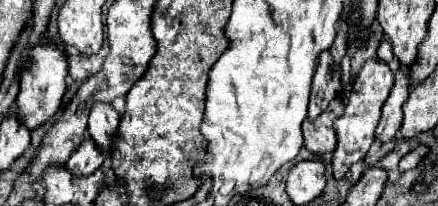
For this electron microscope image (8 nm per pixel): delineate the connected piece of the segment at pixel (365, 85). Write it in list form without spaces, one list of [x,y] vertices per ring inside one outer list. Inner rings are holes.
[[[371,60],[371,62],[363,64],[361,72],[355,78],[353,94],[349,96],[349,104],[345,106],[343,116],[339,116],[335,120],[337,146],[335,146],[333,158],[331,158],[331,174],[333,174],[333,178],[341,180],[347,174],[351,164],[355,164],[355,162],[365,158],[369,146],[375,140],[375,126],[379,122],[381,108],[383,108],[383,102],[387,100],[387,96],[391,92],[391,86],[393,86],[393,72],[385,62]]]

